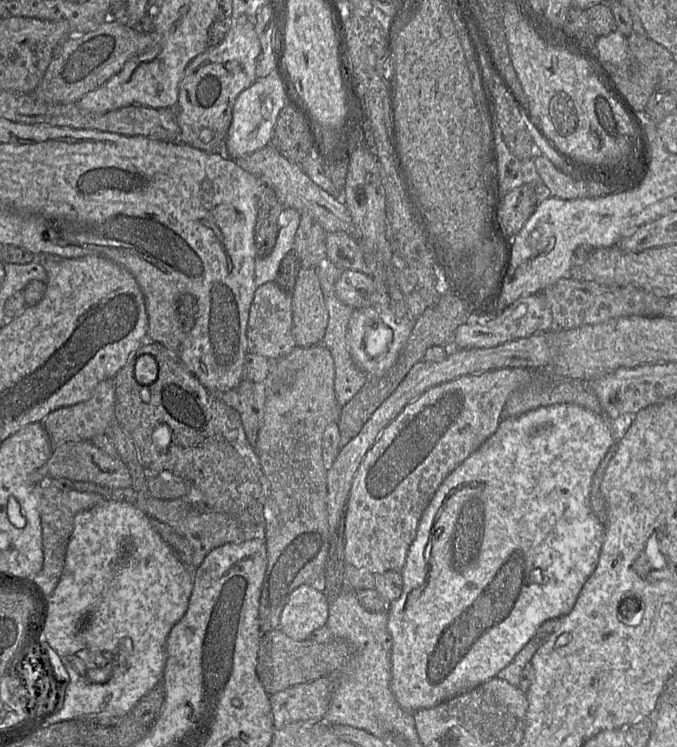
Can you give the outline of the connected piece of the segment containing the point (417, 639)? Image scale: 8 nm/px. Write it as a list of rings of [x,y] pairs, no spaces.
[[[570,403],[541,407],[502,420],[495,433],[443,480],[421,515],[406,562],[400,571],[402,593],[388,603],[386,609],[388,630],[392,637],[390,686],[403,709],[415,712],[434,707],[496,677],[535,636],[544,621],[565,616],[572,610],[584,583],[596,567],[605,538],[605,528],[590,506],[592,477],[607,452],[621,437],[621,426],[615,425],[604,414]]]

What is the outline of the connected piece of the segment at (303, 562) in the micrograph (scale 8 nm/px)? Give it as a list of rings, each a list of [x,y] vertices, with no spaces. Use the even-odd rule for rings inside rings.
[[[317,344],[309,347],[296,346],[288,355],[277,360],[271,360],[269,374],[264,381],[265,389],[265,412],[261,427],[258,432],[256,444],[254,446],[255,452],[258,456],[261,468],[269,482],[270,494],[264,508],[264,533],[267,547],[267,568],[265,572],[264,581],[262,584],[260,602],[259,602],[259,626],[262,634],[270,631],[279,630],[281,612],[287,603],[291,593],[301,585],[319,585],[322,581],[325,571],[326,560],[328,557],[330,538],[329,538],[329,524],[327,514],[327,470],[323,464],[322,459],[322,437],[326,427],[338,422],[340,416],[340,409],[335,391],[334,391],[334,361],[329,350],[322,344]]]

